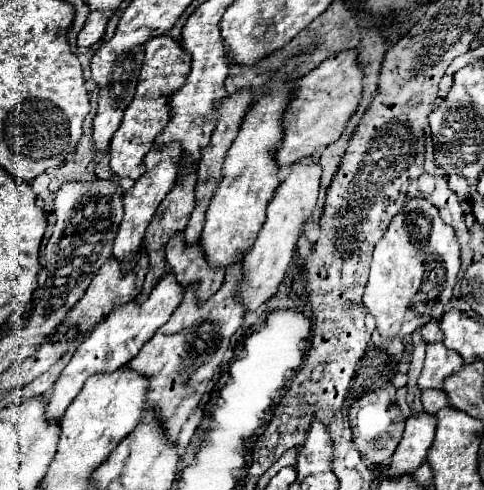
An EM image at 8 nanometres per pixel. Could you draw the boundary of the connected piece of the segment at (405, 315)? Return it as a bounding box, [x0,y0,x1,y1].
[363,199,461,339]

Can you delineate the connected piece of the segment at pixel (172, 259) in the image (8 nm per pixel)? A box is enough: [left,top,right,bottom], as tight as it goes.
[165,233,223,301]

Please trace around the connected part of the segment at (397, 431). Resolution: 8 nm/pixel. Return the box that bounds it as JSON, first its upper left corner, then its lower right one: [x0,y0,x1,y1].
[349,379,405,465]

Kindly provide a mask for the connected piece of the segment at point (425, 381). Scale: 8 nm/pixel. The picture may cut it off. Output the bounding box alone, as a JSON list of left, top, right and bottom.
[419,343,461,391]

